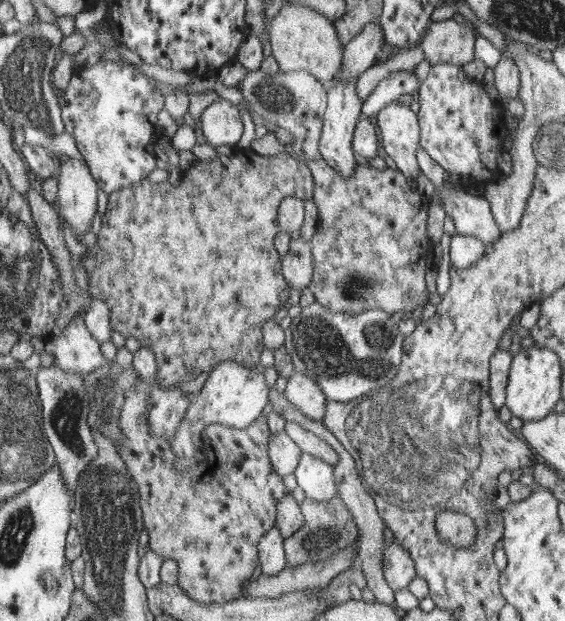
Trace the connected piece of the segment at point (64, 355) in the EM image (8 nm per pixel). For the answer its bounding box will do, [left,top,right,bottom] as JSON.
[44,315,112,374]

